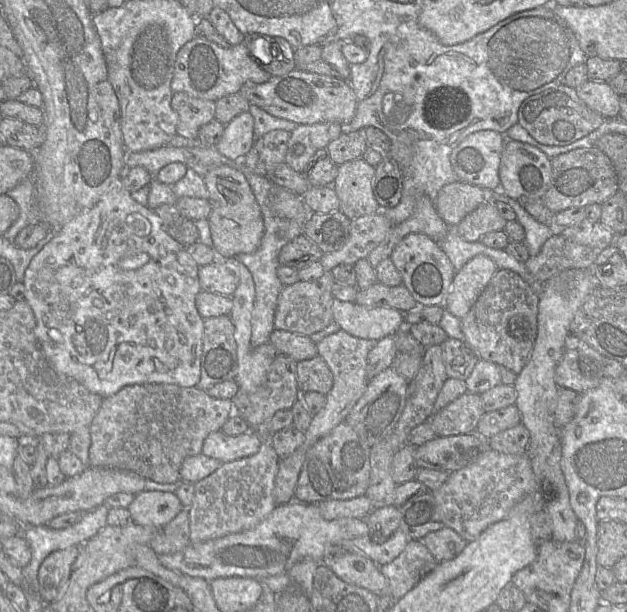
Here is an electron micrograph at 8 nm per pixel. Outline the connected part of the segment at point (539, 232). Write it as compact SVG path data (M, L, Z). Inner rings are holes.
M501 189L489 191L489 201L501 201L509 204L517 215L517 221L524 227L526 237L523 241L531 257L536 256L543 244L555 233L549 227L533 218L517 200L507 196Z

